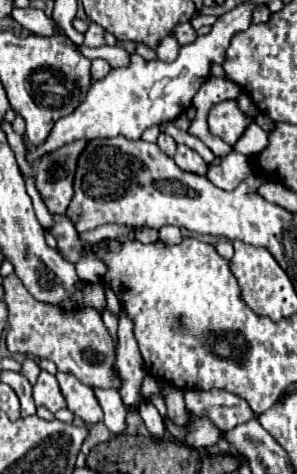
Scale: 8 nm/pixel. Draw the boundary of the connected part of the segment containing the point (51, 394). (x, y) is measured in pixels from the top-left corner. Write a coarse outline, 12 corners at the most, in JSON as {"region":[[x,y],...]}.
{"region":[[45,370],[33,400],[51,412],[67,408],[57,378]]}

